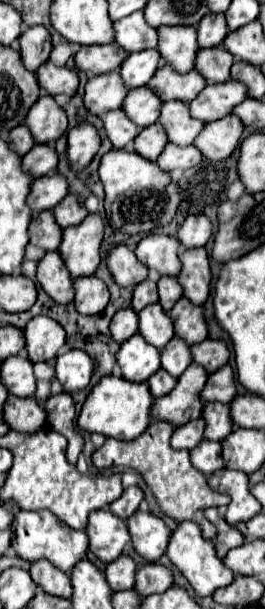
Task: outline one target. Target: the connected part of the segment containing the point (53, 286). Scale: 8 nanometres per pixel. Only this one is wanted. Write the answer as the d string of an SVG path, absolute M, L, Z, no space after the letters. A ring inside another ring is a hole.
M50 251L38 261L36 267L36 279L46 291L48 297L52 297L56 303L66 305L72 301L74 291L72 291L72 279L66 273L66 267L62 265L62 259L58 257L56 251Z

